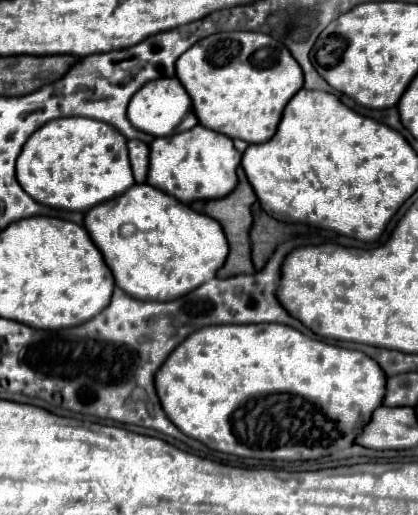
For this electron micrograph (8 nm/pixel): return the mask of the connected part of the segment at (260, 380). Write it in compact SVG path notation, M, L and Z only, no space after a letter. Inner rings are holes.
M265 323L265 325L211 325L205 329L199 329L197 333L191 333L173 353L171 357L161 365L161 369L155 375L155 387L157 395L161 399L161 405L167 413L167 417L193 439L205 443L209 449L231 453L237 457L249 457L249 459L269 459L269 461L309 461L309 459L321 459L327 455L333 455L337 451L343 451L355 443L355 439L363 433L365 425L371 421L371 415L377 407L381 407L381 393L385 391L385 371L381 365L371 359L369 355L337 345L323 343L319 339L307 337L301 331L277 325L277 323Z

